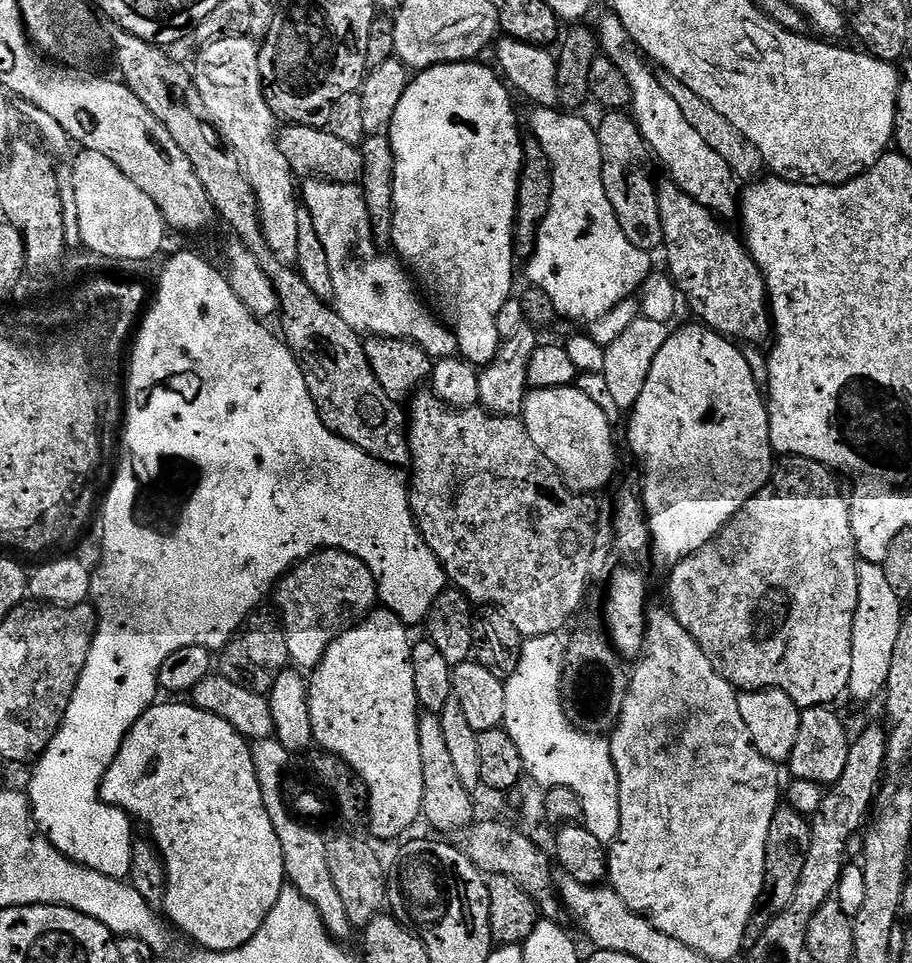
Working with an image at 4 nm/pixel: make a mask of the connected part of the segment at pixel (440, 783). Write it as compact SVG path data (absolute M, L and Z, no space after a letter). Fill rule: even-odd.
M417 641L412 649L412 665L414 666L415 692L418 694L421 707L433 712L433 716L421 715L418 722L418 736L422 746L422 776L424 778L424 811L423 819L429 820L440 832L460 832L471 829L477 819L476 808L472 805L473 793L462 786L462 778L458 778L458 770L454 767L446 733L442 730L439 715L451 703L452 665L438 653L432 641Z

